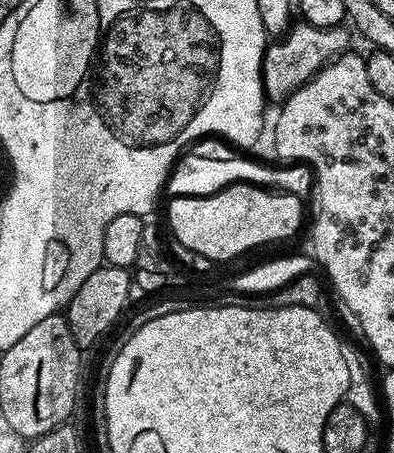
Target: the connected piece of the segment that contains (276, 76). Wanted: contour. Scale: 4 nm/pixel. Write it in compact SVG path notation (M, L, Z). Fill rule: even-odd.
M300 20L288 33L277 37L276 42L264 51L264 93L269 99L283 100L293 94L302 84L306 84L323 66L333 58L340 57L349 49L348 34L343 25L334 28L318 28L309 22Z

